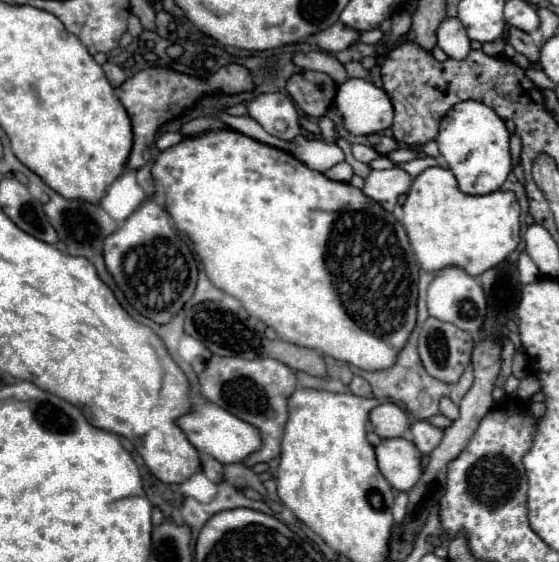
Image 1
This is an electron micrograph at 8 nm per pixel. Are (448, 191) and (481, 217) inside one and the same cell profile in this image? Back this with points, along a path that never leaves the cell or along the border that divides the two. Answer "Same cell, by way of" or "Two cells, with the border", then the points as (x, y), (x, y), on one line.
Same cell, by way of (479, 209), (485, 214)

